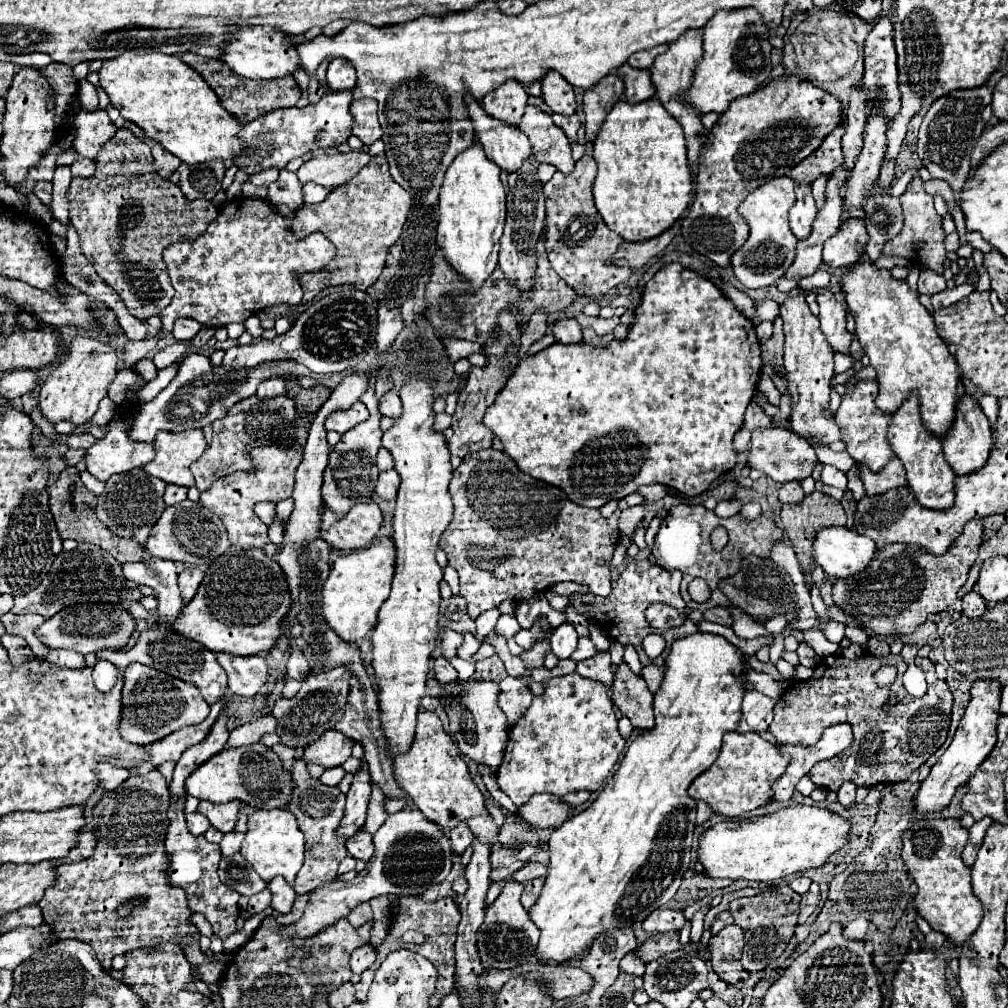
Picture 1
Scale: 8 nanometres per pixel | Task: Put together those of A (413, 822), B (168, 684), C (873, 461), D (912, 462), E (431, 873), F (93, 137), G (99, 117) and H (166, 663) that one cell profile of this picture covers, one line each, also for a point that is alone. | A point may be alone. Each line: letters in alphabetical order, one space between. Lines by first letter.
A E
B
C
D
F G
H

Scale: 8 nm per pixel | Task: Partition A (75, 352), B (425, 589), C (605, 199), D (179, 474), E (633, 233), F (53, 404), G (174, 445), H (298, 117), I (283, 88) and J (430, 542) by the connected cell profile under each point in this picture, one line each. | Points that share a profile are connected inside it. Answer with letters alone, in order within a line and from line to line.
A F
B J
C E
D G
H
I

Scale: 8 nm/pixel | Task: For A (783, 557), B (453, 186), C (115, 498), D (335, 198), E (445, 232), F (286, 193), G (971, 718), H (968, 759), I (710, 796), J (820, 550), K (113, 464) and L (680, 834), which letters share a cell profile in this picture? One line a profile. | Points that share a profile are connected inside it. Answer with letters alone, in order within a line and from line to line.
A
B E
C
D
F
G H
I
J
K
L

